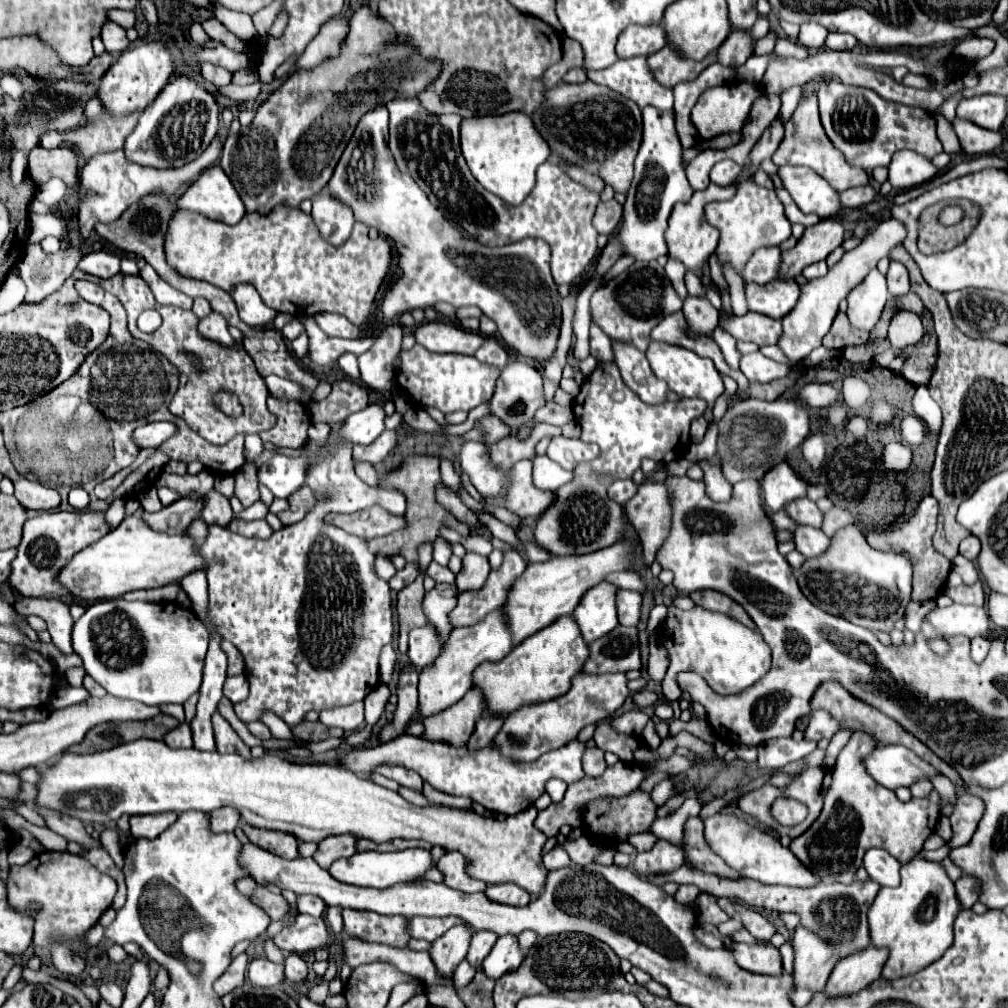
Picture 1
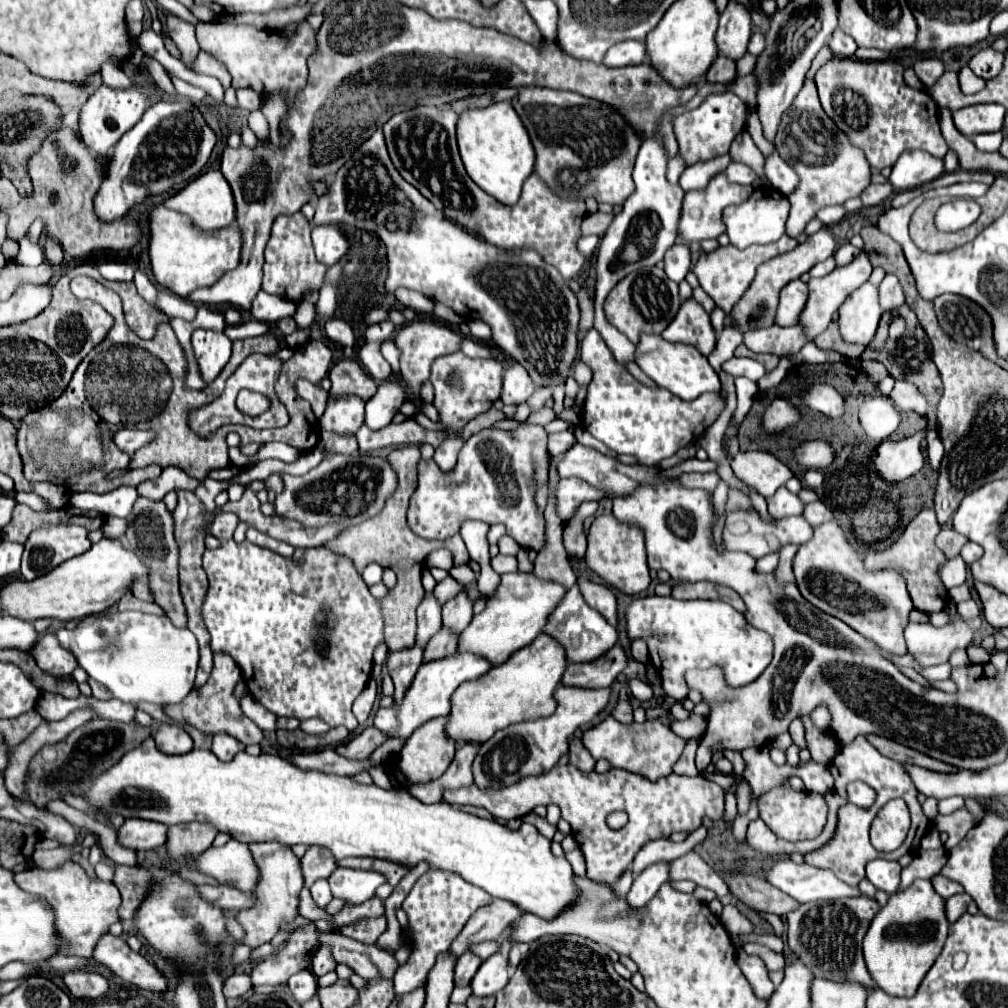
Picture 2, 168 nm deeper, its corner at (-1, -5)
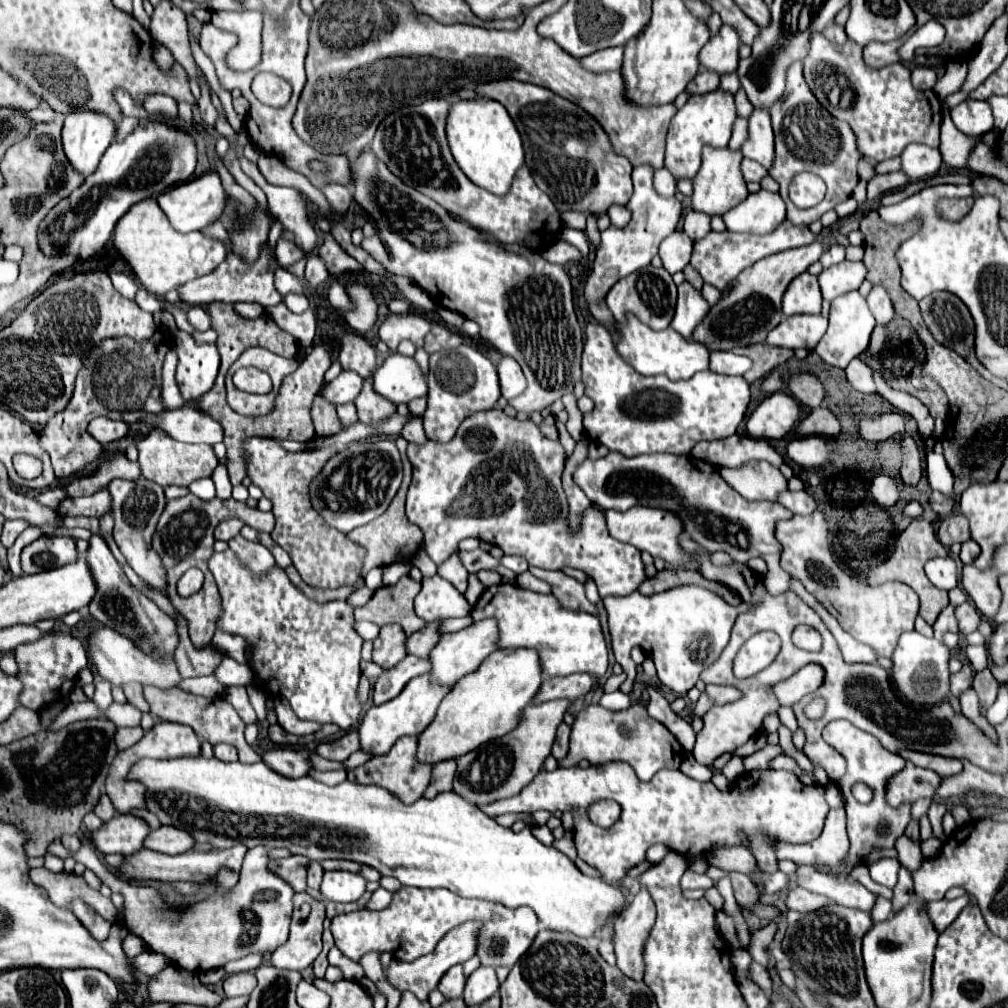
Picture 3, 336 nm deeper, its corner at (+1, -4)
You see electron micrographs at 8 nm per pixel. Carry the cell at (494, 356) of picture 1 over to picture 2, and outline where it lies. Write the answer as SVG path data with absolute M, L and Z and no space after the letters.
M464 337L462 339L462 345L460 345L460 351L466 353L468 357L490 357L490 351L476 339L472 337Z

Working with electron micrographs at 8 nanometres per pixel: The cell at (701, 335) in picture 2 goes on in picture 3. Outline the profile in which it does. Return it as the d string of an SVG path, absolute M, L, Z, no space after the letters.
M684 282L678 286L678 304L670 328L680 332L684 338L692 338L696 326L708 316L708 312L710 306L702 298L702 294L694 290L688 282Z

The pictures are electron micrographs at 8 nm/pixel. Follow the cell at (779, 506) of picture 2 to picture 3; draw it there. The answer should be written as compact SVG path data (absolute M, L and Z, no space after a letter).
M764 462L748 464L748 468L740 468L740 472L732 468L720 468L720 474L746 500L778 502L778 496L788 490L788 482L780 470Z

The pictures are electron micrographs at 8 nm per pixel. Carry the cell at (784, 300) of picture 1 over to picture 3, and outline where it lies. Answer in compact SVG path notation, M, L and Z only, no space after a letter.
M808 272L796 276L786 288L782 298L784 316L820 314L820 306L822 306L822 296L820 296L818 280Z

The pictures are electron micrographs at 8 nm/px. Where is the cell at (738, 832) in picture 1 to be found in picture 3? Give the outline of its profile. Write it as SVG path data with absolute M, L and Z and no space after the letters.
M814 872L810 876L798 876L796 882L800 888L806 888L814 894L822 894L830 898L836 904L850 906L850 908L860 908L870 912L874 906L876 896L868 892L860 882L856 882L852 876L846 878L832 878L828 874Z

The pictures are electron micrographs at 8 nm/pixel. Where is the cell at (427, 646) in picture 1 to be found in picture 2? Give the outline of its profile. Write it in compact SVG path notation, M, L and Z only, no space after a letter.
M426 593L424 601L420 601L418 611L416 611L418 613L418 637L416 637L416 645L424 647L430 641L430 637L440 631L440 625L442 625L440 611L442 611L440 601L432 593Z

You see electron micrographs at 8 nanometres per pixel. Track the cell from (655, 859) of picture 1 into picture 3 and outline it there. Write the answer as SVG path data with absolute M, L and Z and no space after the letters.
M642 886L634 900L624 908L624 912L616 920L614 934L614 950L618 958L618 968L624 976L640 982L644 976L642 964L642 946L654 924L656 906L648 896L648 890Z

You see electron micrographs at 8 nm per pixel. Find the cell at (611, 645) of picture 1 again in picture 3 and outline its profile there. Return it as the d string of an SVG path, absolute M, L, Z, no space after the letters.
M570 674L570 676L558 676L558 678L544 678L544 684L540 686L540 692L536 694L534 702L540 700L556 700L556 698L580 698L586 696L592 686L594 678L590 674Z

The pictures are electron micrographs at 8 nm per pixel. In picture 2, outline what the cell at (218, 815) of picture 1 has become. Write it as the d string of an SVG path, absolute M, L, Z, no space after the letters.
M208 823L174 825L174 827L168 827L166 849L170 849L170 853L174 853L174 857L198 855L212 845L216 833L218 831Z

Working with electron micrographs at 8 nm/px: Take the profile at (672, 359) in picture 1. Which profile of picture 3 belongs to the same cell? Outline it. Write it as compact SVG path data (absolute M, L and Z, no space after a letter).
M628 316L628 324L626 326L618 324L618 332L622 334L620 342L616 344L618 354L644 376L664 374L672 382L678 382L692 378L696 372L708 370L708 350L704 348L704 344L698 344L696 340L688 340L672 328L656 332L646 324L642 324L640 320L636 320L636 316Z

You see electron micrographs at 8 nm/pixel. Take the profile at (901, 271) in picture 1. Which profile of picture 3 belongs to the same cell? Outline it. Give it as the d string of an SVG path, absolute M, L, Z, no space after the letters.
M874 286L868 294L868 306L872 310L872 314L876 316L878 324L888 324L894 318L894 304L886 292L884 286Z

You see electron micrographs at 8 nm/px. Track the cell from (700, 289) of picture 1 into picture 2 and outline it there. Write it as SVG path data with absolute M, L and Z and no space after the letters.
M674 243L668 251L666 251L666 257L664 257L664 273L680 283L686 273L690 271L690 263L692 263L692 255L690 255L690 247L684 245L684 243Z

